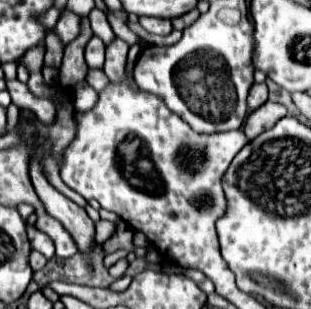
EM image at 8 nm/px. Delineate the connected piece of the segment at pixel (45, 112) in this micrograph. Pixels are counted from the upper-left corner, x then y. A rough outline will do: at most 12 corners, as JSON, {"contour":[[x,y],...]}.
{"contour":[[42,101],[34,105],[40,121],[50,123],[54,119],[54,105]]}

